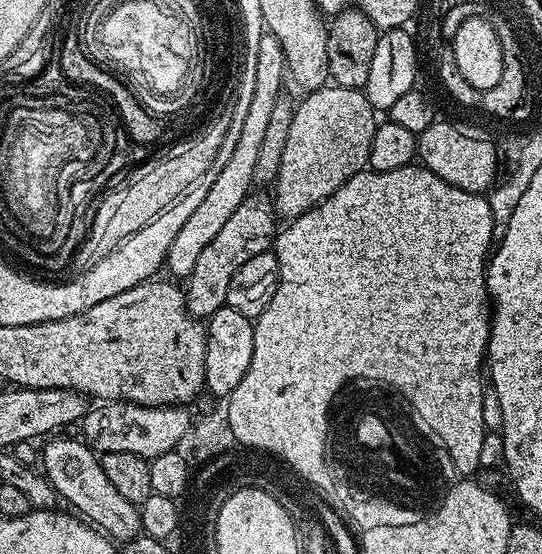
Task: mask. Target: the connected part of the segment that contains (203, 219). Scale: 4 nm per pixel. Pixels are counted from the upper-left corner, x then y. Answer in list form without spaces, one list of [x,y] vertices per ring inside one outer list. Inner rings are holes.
[[[265,35],[257,47],[257,83],[253,83],[253,99],[249,102],[249,112],[245,114],[245,119],[238,122],[233,144],[226,150],[225,167],[221,175],[217,175],[217,183],[209,187],[209,195],[205,195],[205,200],[197,207],[197,211],[189,215],[189,223],[185,223],[185,227],[177,231],[177,239],[173,239],[173,247],[167,255],[165,264],[168,270],[171,268],[172,278],[190,277],[201,251],[205,251],[205,247],[213,243],[217,231],[221,231],[221,227],[229,220],[229,215],[233,215],[233,211],[237,211],[237,207],[241,207],[241,203],[252,192],[255,185],[253,166],[257,164],[261,142],[263,142],[269,119],[273,115],[273,107],[281,95],[282,89],[279,88],[283,85],[283,77],[285,81],[285,62],[279,41],[276,37]]]

